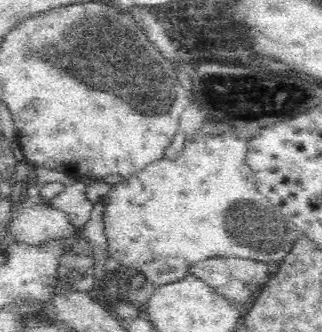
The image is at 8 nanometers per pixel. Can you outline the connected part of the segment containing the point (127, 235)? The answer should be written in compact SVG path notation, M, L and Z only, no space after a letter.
M195 134L191 140L187 140L184 149L176 161L168 161L167 157L163 157L161 162L154 162L147 168L144 168L136 175L130 176L122 183L117 183L114 189L104 202L109 205L104 212L105 234L109 245L109 255L111 261L125 265L127 267L137 267L141 273L147 277L147 286L141 292L127 294L123 301L131 305L135 305L138 309L144 309L145 305L151 299L153 292L165 284L171 284L175 281L183 280L191 276L191 267L203 260L211 260L211 258L249 258L257 262L265 262L267 264L282 263L293 249L296 239L302 235L302 232L293 224L289 223L287 218L275 210L272 202L258 192L254 179L254 172L246 163L248 155L248 143L243 138L233 137L233 135L208 136Z

